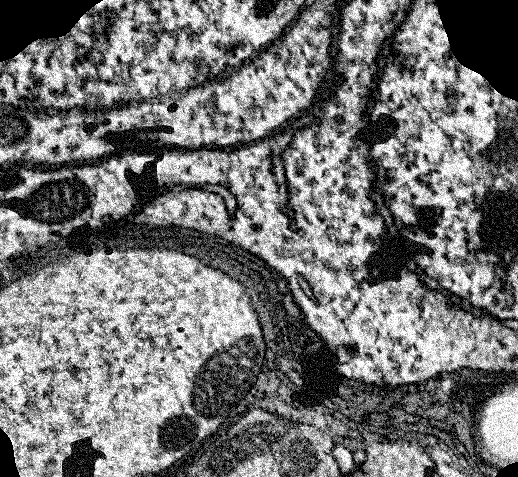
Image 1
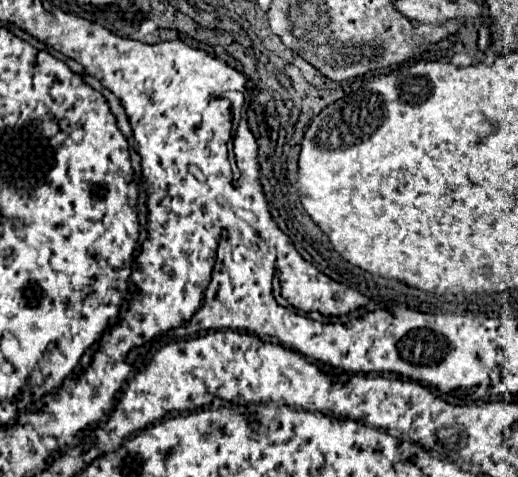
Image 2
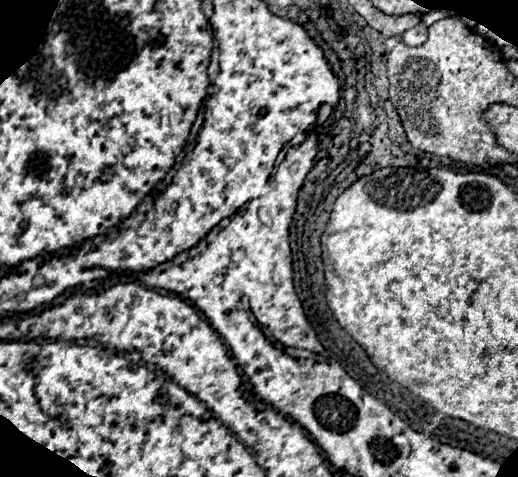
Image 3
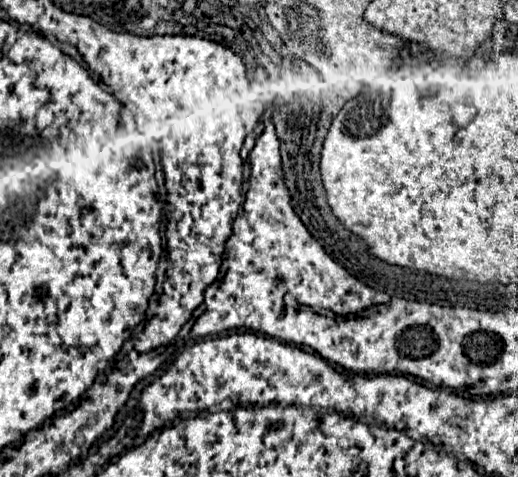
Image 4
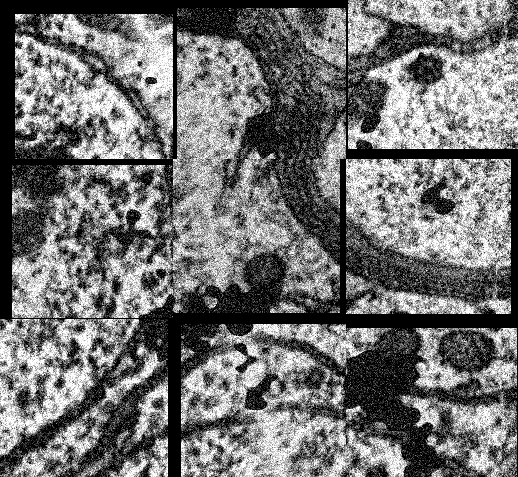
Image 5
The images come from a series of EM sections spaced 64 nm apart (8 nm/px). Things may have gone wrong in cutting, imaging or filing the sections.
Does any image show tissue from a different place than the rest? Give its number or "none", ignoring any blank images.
none

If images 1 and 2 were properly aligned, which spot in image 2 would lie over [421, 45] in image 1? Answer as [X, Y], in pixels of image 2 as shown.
[35, 355]

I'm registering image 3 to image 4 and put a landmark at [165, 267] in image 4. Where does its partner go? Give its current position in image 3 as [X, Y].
[157, 209]

